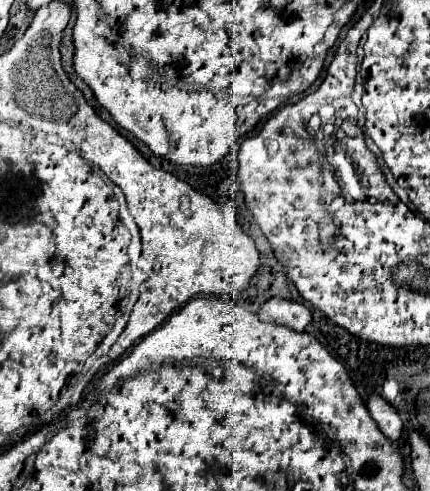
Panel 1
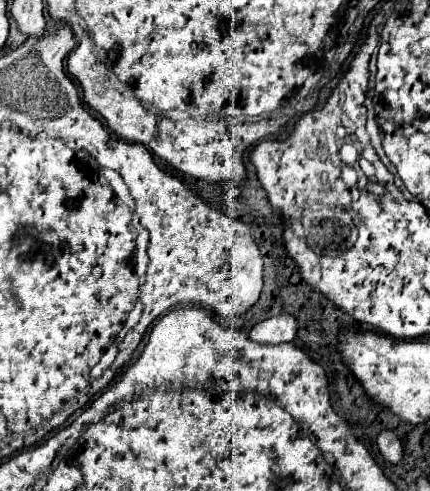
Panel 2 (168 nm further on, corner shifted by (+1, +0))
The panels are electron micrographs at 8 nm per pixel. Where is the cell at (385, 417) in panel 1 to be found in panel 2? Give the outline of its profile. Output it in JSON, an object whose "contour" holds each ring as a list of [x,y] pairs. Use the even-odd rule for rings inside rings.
{"contour":[[[392,430],[380,432],[380,436],[378,436],[378,448],[380,448],[380,452],[382,452],[386,462],[398,464],[402,460],[402,444],[400,444],[400,440],[396,438],[396,434]]]}

